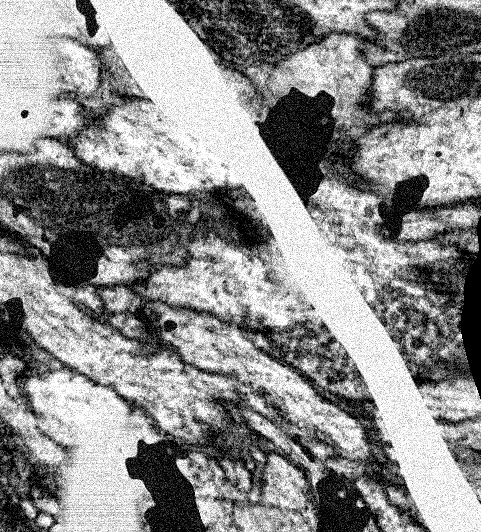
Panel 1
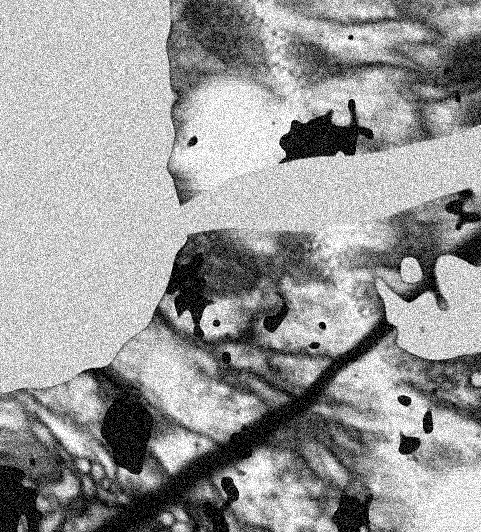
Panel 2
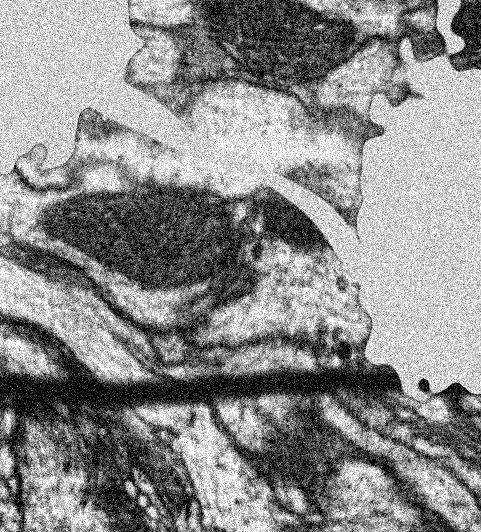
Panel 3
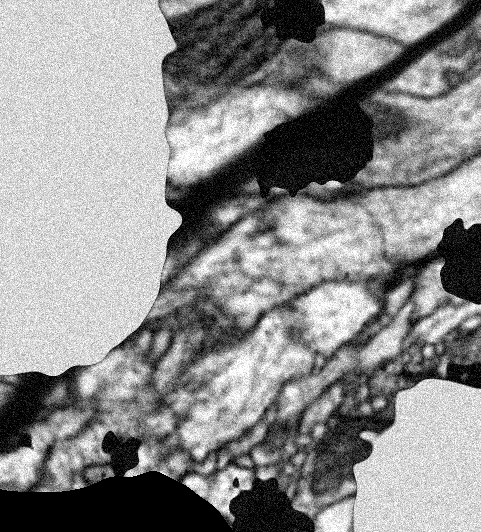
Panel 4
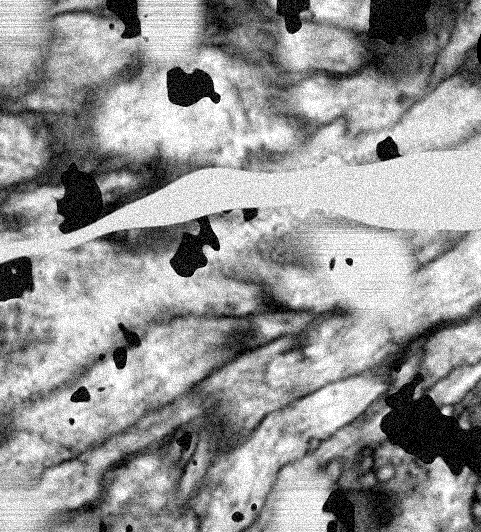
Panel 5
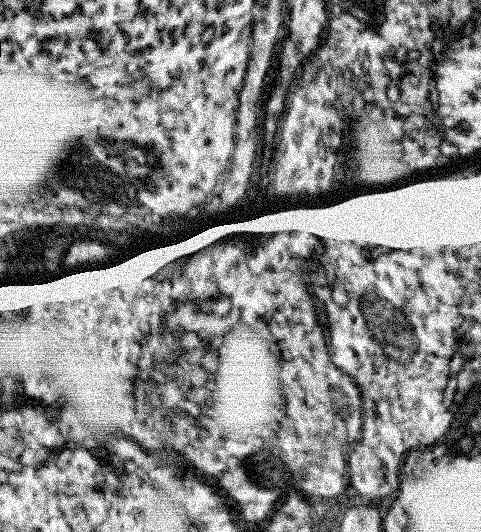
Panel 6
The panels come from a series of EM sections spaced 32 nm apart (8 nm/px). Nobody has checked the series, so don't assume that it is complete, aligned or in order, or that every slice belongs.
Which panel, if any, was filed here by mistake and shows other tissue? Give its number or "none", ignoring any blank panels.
6

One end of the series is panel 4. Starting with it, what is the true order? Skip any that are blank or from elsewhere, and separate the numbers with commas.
4, 5, 2, 1, 3

